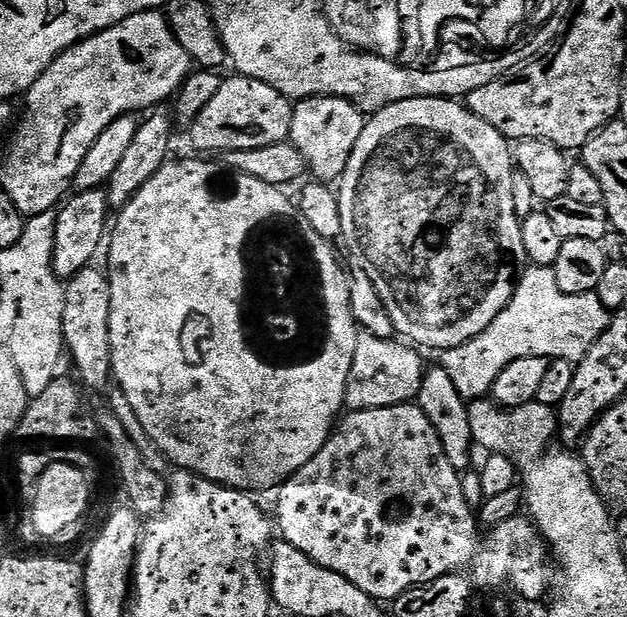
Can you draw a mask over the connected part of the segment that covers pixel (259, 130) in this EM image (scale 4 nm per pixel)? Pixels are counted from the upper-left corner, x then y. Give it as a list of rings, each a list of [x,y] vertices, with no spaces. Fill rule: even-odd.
[[[238,75],[228,76],[223,82],[223,86],[205,103],[205,111],[195,117],[195,122],[189,126],[191,141],[199,149],[204,149],[204,154],[222,155],[233,151],[245,151],[253,147],[269,147],[273,143],[281,143],[291,136],[291,124],[287,122],[287,113],[293,108],[292,102],[281,95],[273,87],[261,83],[257,79],[240,77]]]

